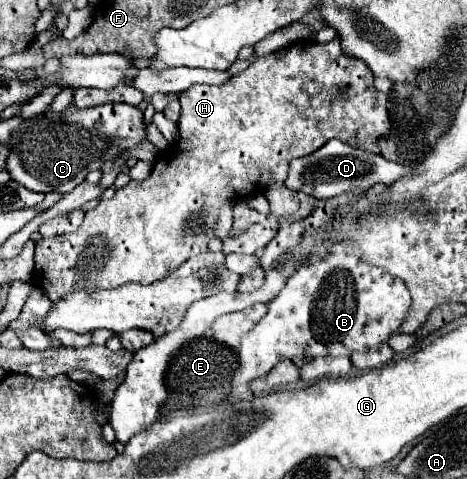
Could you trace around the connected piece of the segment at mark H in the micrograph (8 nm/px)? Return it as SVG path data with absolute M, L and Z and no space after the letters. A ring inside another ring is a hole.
M339 37L329 43L305 41L283 47L257 59L223 87L195 85L179 97L181 117L177 127L181 139L171 143L171 149L165 149L165 153L159 153L151 175L145 181L129 181L111 199L99 201L95 209L85 213L75 233L37 243L33 281L37 281L51 303L61 299L63 293L77 289L115 289L129 281L155 283L163 279L171 269L207 251L207 243L215 237L215 223L223 205L219 201L237 201L261 193L255 189L267 187L271 181L283 183L291 159L311 155L333 137L351 147L371 149L377 139L391 133L387 95L375 91L373 73L361 59L343 53Z

